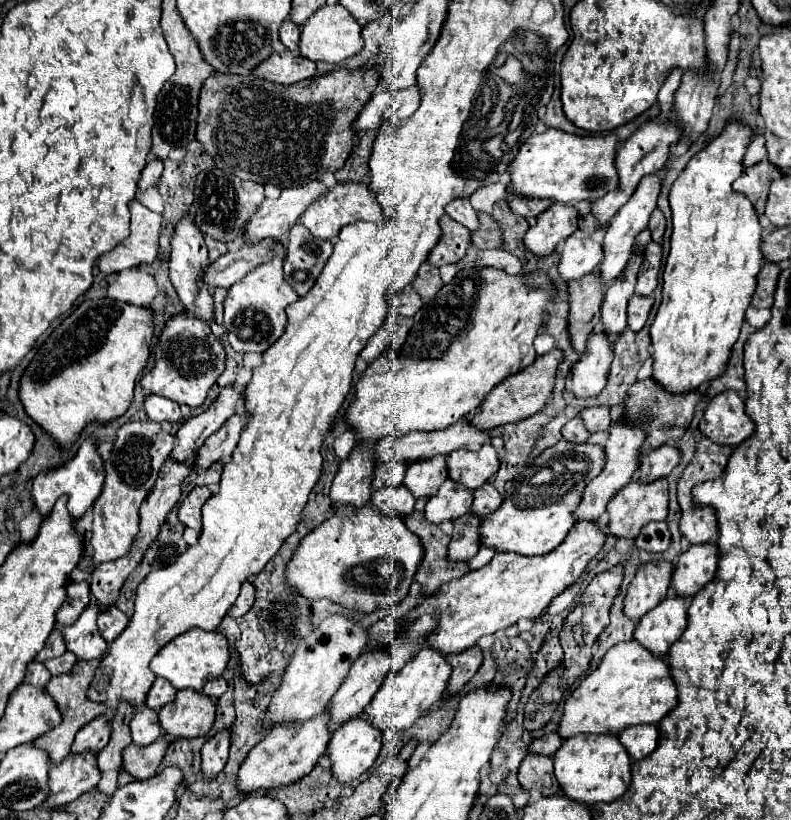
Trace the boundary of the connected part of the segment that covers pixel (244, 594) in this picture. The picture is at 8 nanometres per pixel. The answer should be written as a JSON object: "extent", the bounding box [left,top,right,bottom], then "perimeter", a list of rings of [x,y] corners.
{"extent":[228,581,254,619],"perimeter":[[[244,581],[242,589],[240,589],[240,595],[238,595],[238,599],[234,601],[234,605],[230,607],[228,615],[234,617],[234,619],[236,619],[236,617],[242,617],[242,615],[248,613],[248,609],[252,607],[252,603],[254,603],[254,587],[252,587],[250,581]]]}

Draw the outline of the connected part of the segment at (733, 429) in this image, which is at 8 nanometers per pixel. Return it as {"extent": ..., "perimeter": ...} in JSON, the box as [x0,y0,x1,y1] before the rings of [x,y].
{"extent":[698,391,754,447],"perimeter":[[[722,391],[712,397],[698,427],[710,441],[734,447],[754,433],[754,423],[744,411],[744,399],[736,391]]]}

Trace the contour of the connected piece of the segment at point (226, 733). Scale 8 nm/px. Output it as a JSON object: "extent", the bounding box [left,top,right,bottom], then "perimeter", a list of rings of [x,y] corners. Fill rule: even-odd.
{"extent":[200,729,230,779],"perimeter":[[[222,729],[204,743],[200,751],[204,779],[214,779],[224,769],[228,759],[228,747],[230,747],[230,729]]]}

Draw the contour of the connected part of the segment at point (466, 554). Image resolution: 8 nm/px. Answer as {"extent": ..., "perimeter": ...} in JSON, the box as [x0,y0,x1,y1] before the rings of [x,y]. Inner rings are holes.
{"extent":[448,513,480,561],"perimeter":[[[468,513],[462,519],[456,519],[456,523],[452,525],[454,529],[452,529],[450,545],[448,545],[448,559],[470,561],[480,549],[480,535],[478,535],[480,519]]]}

